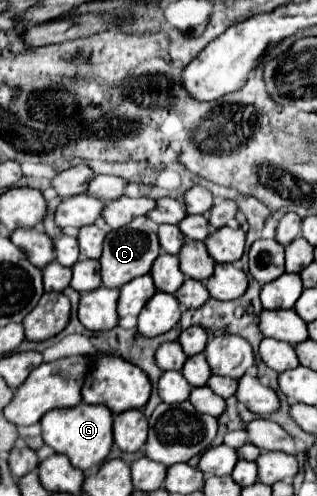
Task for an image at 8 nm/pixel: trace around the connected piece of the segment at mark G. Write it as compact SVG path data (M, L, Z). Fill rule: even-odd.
M80 402L72 408L56 408L42 416L42 438L44 442L54 448L58 454L66 454L72 466L80 470L88 470L96 464L102 464L112 446L112 412L106 406L92 406Z

